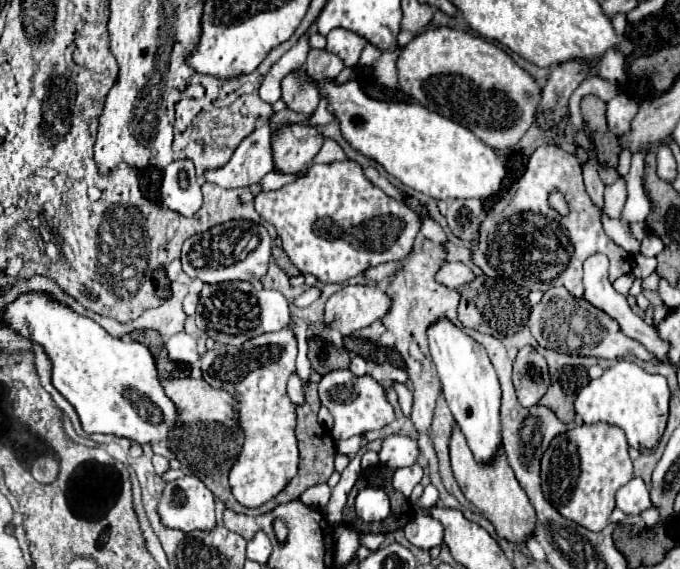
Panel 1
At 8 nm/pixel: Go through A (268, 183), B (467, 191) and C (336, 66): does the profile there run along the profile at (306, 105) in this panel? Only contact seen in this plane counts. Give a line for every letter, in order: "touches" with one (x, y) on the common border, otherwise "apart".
A: apart
B: touches (316, 88)
C: touches (307, 73)

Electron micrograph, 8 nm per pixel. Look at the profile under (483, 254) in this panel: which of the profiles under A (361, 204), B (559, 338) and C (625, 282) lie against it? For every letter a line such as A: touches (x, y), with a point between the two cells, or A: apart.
A: apart
B: touches (566, 289)
C: touches (620, 276)

